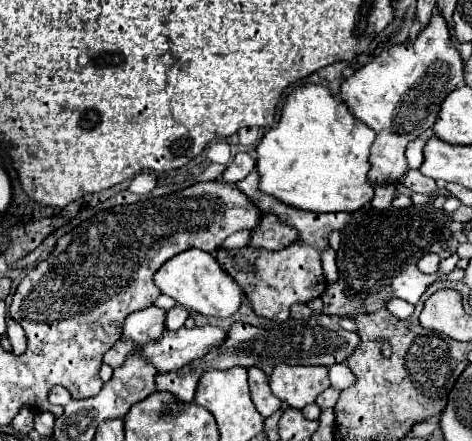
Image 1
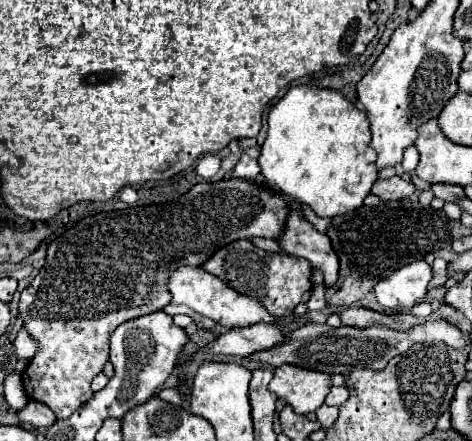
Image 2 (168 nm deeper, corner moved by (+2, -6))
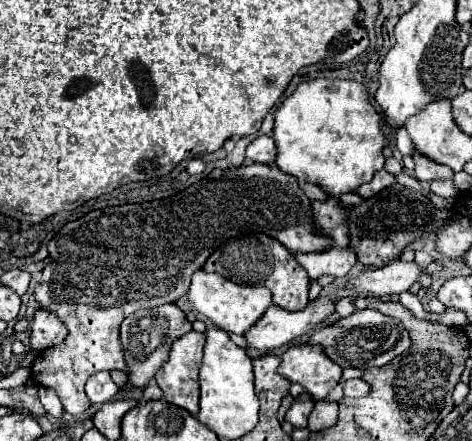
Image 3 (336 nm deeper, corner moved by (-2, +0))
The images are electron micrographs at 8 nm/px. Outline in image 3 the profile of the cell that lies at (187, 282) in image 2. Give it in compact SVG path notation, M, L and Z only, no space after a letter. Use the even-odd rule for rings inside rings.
M200 269L200 271L192 273L192 283L188 289L188 301L194 309L198 309L204 317L208 317L220 329L242 335L272 305L272 293L264 287L238 285L238 283L224 279L218 273L206 273L204 269Z

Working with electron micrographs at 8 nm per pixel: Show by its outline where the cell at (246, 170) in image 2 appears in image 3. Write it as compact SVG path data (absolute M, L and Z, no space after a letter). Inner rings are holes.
M270 135L256 137L246 149L246 159L254 161L254 163L274 165L274 155L276 155L276 145L274 145L274 139Z

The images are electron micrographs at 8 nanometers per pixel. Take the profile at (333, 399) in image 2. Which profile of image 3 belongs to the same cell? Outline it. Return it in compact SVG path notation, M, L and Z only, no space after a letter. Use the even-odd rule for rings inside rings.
M352 379L344 383L344 397L362 397L368 393L368 385L362 379Z

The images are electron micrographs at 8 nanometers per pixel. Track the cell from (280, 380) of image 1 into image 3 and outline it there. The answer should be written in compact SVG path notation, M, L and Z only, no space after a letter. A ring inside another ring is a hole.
M292 345L278 367L278 373L290 383L302 385L314 401L326 395L340 383L342 367L330 361L318 345Z

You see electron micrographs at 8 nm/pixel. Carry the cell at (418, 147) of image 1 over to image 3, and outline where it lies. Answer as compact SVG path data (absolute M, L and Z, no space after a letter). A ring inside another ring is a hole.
M400 127L398 133L396 133L396 149L402 153L402 155L414 155L414 145L412 145L412 139L408 137L406 129Z

